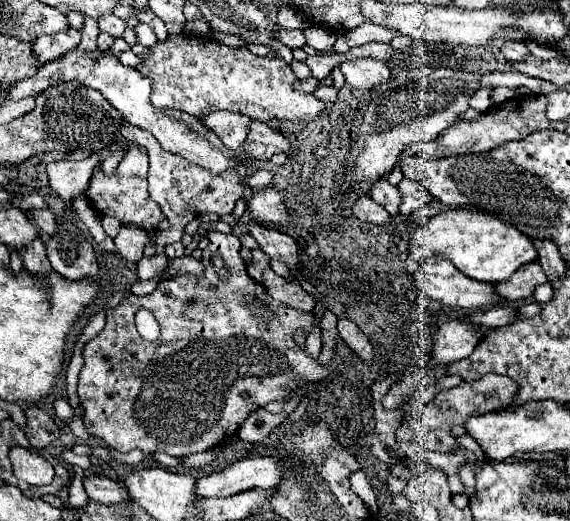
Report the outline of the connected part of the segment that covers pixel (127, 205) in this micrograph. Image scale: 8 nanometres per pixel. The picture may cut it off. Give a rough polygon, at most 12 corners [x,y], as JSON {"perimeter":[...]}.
{"perimeter":[[130,147],[86,197],[100,215],[156,231],[166,217],[148,192],[148,153]]}

